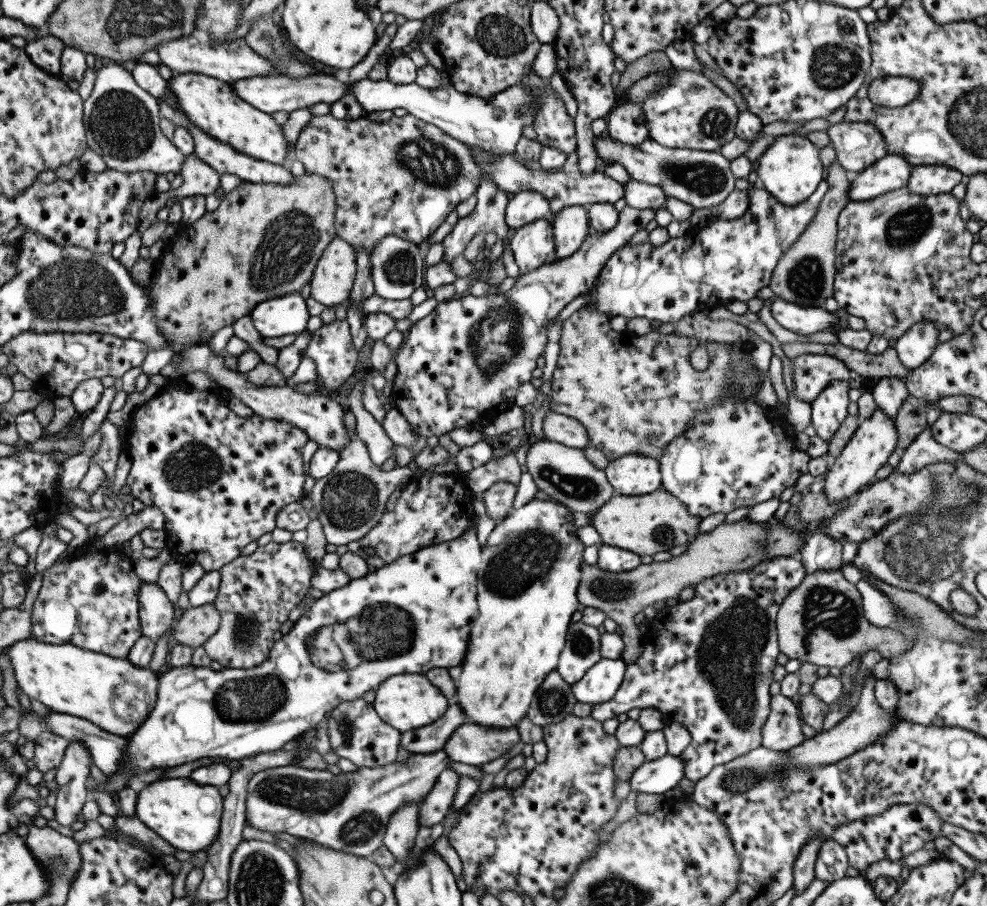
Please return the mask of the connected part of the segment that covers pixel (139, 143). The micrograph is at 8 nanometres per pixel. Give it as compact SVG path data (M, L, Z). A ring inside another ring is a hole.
M106 62L103 68L98 69L91 95L83 104L83 122L87 129L87 145L96 154L102 156L107 168L124 172L124 174L144 171L158 175L170 171L180 172L186 155L182 154L171 139L159 129L162 119L158 111L158 102L157 98L136 84L129 66Z

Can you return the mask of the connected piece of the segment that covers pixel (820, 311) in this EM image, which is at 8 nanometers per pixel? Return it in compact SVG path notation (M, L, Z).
M778 297L771 304L771 313L784 328L802 336L830 331L838 325L838 316L824 307L808 308Z

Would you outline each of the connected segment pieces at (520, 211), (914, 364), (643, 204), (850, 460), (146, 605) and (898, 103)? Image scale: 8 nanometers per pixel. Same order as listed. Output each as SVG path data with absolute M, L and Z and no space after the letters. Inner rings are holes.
M520 191L508 199L504 219L508 228L520 229L525 224L551 216L548 197L538 191Z
M923 319L897 339L896 349L900 362L907 368L918 368L930 358L938 345L940 326L932 320Z
M634 179L624 185L626 204L635 209L662 209L666 207L666 195L660 186L654 186Z
M876 408L876 412L870 418L860 421L856 432L827 471L822 493L825 494L828 503L846 502L865 486L874 482L878 470L888 463L888 457L893 451L898 451L897 442L895 420L886 416L880 408Z
M142 582L139 593L139 620L141 636L150 640L160 640L168 631L172 631L174 619L173 604L165 596L157 582Z
M901 76L877 78L870 83L868 96L872 103L888 108L906 106L920 93L920 82Z

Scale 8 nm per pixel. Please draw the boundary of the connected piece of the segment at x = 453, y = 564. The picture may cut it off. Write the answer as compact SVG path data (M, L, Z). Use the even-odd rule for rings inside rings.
M467 531L460 539L452 540L451 542L436 544L432 547L421 548L418 552L405 554L391 563L385 563L381 568L376 569L372 573L368 573L364 577L351 580L346 586L325 593L322 598L314 600L311 610L302 614L300 618L293 624L290 631L275 641L274 646L268 654L268 658L254 668L226 668L214 670L212 667L204 666L182 666L172 667L166 673L159 674L158 694L156 705L150 711L150 715L146 721L127 738L127 744L124 749L124 773L116 773L110 775L106 784L102 785L102 790L106 794L112 796L112 792L120 792L122 788L131 786L128 780L132 776L138 774L146 774L152 768L170 768L186 764L186 762L194 762L200 758L215 757L227 758L228 760L240 760L240 758L252 758L254 754L260 752L274 752L280 750L285 744L288 744L293 739L296 739L300 734L310 730L310 728L318 728L326 719L326 714L332 712L336 708L336 704L340 702L350 702L350 700L358 700L364 696L364 692L368 690L378 690L378 686L388 680L390 676L399 674L420 674L424 675L428 670L440 667L449 668L458 666L463 663L466 651L468 650L469 638L471 637L472 621L478 616L477 606L477 575L481 563L481 548L482 544L477 540L476 531Z

